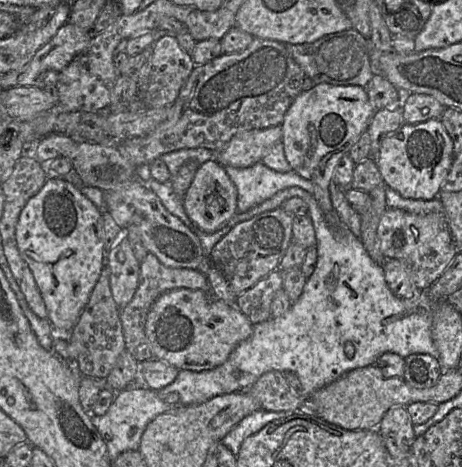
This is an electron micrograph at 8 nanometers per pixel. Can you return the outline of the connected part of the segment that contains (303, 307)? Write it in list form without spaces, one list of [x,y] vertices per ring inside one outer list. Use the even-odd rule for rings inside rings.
[[[154,178],[145,183],[161,200],[164,207],[178,217],[199,238],[202,248],[210,256],[214,245],[237,223],[265,211],[280,207],[290,198],[299,197],[307,204],[307,213],[311,217],[317,248],[317,261],[313,273],[307,278],[299,299],[291,304],[289,310],[279,318],[270,318],[267,321],[253,326],[253,334],[241,342],[231,353],[227,361],[212,370],[194,372],[179,370],[175,381],[157,391],[161,400],[170,393],[177,393],[179,404],[200,405],[208,400],[236,392],[246,392],[263,374],[269,371],[294,372],[303,388],[304,397],[310,398],[316,391],[336,381],[351,370],[374,365],[376,360],[386,352],[396,353],[402,358],[412,354],[428,354],[439,360],[439,351],[432,338],[432,321],[435,304],[427,291],[422,291],[418,297],[402,299],[395,296],[389,289],[383,270],[383,264],[376,263],[366,251],[361,239],[355,237],[347,227],[333,228],[326,220],[315,197],[300,187],[289,187],[278,191],[272,197],[252,207],[245,212],[237,211],[226,225],[219,230],[207,233],[198,228],[188,217],[183,199],[174,191],[170,181],[158,182]]]

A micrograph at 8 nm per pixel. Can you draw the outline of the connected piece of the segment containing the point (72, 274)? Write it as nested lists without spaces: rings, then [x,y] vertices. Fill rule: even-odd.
[[[49,176],[41,190],[21,211],[15,235],[20,256],[28,264],[44,300],[47,319],[58,335],[68,335],[78,322],[105,266],[107,252],[104,248],[102,210],[80,191],[80,186],[62,177]]]

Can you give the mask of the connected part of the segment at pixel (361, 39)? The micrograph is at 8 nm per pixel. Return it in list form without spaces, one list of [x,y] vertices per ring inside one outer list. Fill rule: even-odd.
[[[353,28],[325,35],[311,43],[288,44],[286,47],[305,76],[315,84],[357,85],[366,88],[374,75],[370,61],[370,40]]]

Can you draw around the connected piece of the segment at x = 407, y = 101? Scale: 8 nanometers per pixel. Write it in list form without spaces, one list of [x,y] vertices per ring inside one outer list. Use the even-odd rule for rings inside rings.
[[[412,93],[405,94],[401,103],[404,123],[422,123],[433,118],[440,118],[445,107],[433,96]]]

